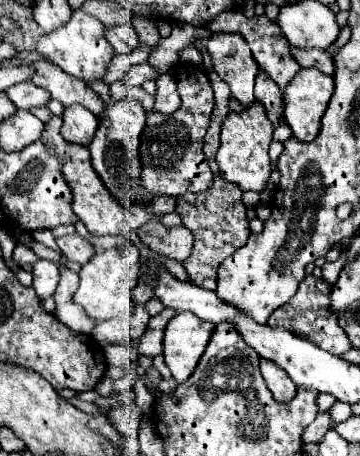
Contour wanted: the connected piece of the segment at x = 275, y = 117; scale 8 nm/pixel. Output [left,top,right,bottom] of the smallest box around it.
[254,72,284,126]

